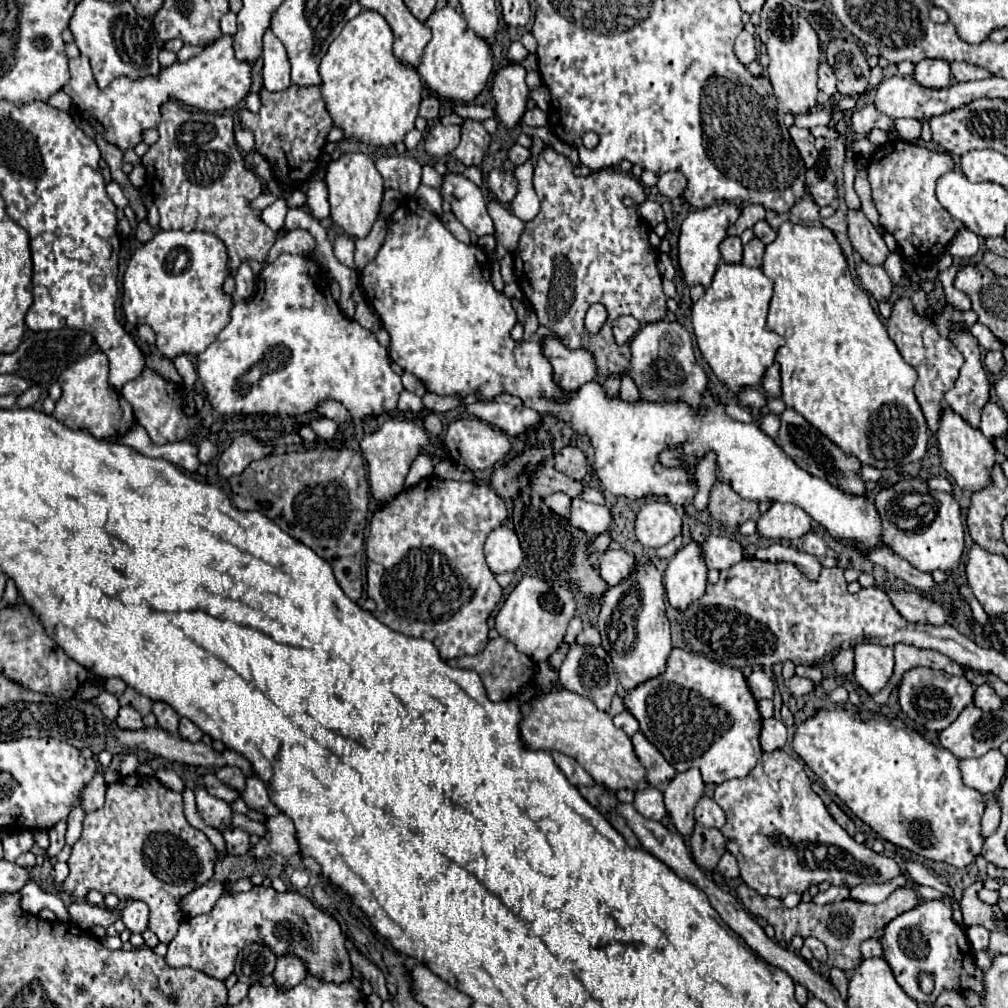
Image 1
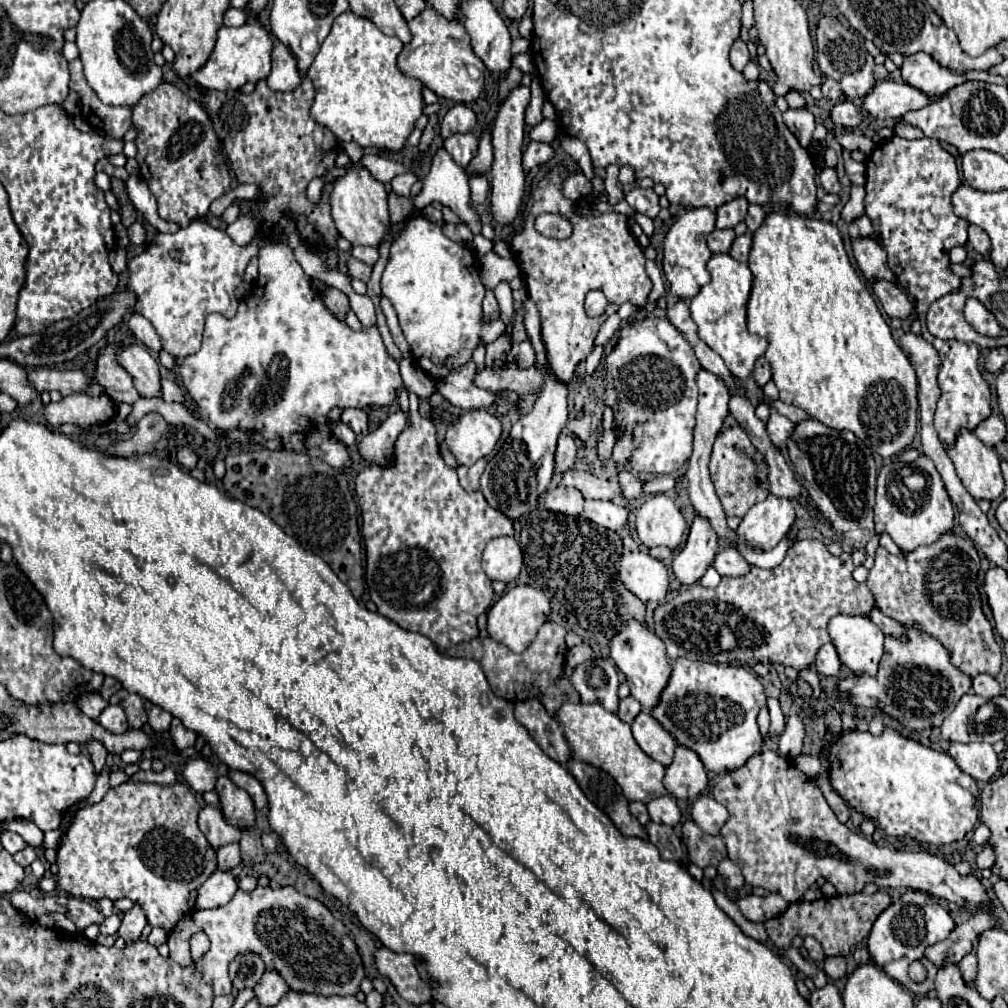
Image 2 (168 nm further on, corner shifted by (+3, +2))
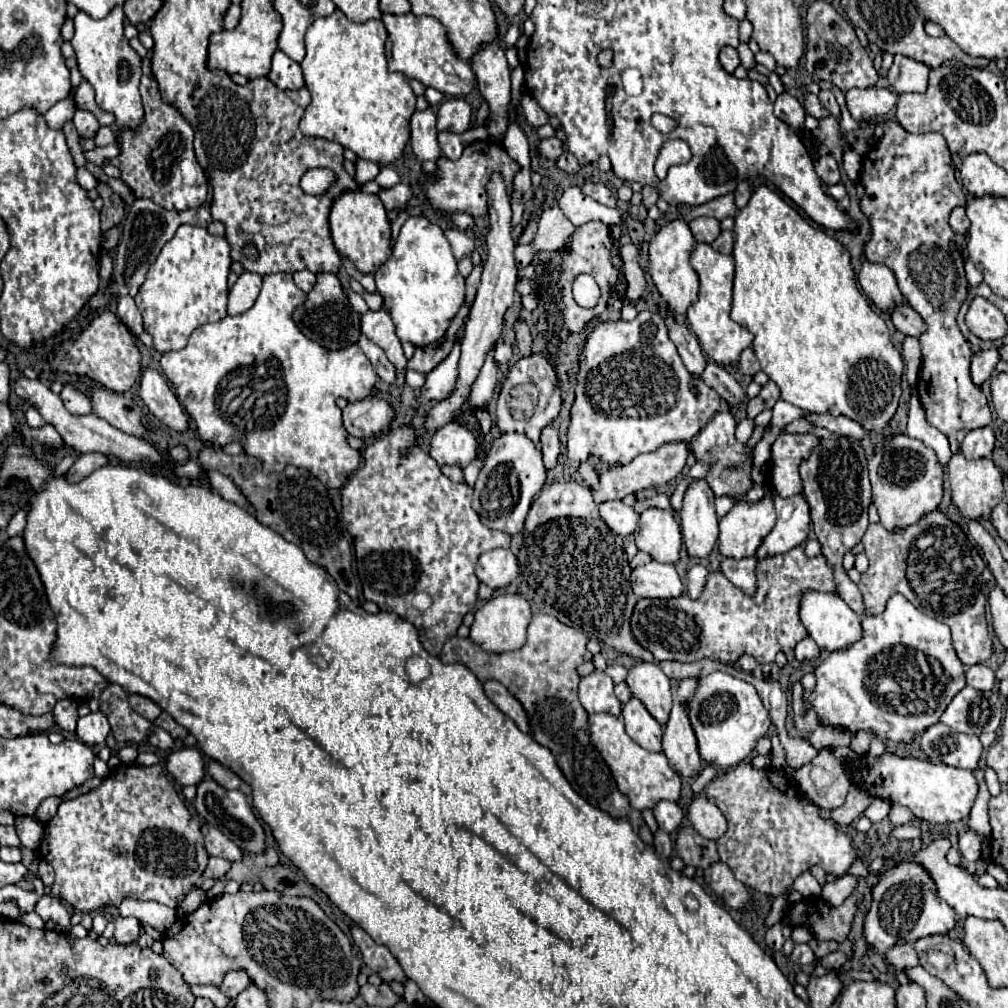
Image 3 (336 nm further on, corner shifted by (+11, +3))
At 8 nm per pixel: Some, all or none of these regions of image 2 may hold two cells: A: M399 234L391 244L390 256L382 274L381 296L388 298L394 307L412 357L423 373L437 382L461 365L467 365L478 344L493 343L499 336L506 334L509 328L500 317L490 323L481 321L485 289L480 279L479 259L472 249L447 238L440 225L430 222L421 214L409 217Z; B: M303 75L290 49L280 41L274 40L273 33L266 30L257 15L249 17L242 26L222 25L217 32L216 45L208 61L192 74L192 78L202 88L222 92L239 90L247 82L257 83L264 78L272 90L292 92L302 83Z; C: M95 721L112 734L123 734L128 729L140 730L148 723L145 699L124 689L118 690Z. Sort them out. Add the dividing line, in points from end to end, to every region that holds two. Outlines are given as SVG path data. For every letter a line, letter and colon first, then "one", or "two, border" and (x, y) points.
A: one
B: two, border (274, 40), (270, 55), (270, 71), (264, 78)
C: two, border (109, 705), (116, 704), (123, 710), (129, 728)

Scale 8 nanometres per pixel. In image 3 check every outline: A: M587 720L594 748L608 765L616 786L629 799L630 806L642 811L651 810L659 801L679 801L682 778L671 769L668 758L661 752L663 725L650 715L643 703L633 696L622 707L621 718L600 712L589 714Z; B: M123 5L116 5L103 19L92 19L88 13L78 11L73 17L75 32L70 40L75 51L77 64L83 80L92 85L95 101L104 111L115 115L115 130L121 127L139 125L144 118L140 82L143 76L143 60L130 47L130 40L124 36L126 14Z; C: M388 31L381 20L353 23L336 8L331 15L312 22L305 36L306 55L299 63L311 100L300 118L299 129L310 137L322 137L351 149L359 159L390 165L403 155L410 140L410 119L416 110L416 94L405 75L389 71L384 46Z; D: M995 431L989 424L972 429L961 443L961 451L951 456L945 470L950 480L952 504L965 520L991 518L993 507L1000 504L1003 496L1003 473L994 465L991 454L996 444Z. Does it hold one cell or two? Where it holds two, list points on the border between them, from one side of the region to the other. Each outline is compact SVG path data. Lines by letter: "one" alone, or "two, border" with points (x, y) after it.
A: two, border (621, 718), (625, 732), (637, 744), (648, 750), (660, 752)
B: one
C: one
D: two, border (961, 449), (968, 458), (990, 458)

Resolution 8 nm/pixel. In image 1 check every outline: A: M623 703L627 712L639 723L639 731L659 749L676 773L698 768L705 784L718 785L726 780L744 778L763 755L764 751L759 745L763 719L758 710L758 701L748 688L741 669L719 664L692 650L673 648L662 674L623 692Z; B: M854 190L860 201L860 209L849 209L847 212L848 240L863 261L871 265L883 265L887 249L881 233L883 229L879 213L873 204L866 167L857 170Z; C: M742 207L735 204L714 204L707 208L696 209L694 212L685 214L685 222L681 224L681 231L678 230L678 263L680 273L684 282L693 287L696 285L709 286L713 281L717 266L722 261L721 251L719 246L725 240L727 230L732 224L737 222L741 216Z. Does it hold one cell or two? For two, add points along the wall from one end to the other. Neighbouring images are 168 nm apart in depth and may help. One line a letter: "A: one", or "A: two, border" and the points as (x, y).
A: one
B: two, border (859, 209), (869, 221), (880, 232)
C: one

